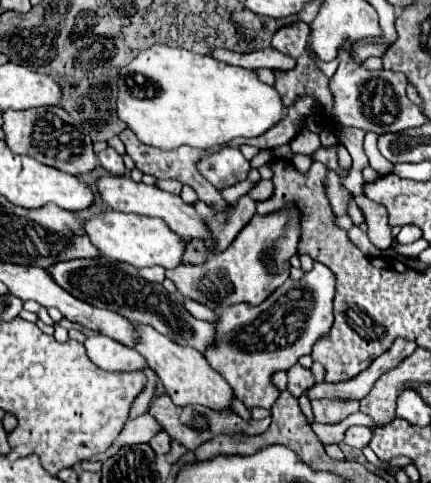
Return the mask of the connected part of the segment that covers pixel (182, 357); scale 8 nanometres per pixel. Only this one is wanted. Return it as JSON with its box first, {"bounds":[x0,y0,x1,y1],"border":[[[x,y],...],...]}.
{"bounds":[135,324,233,412],"border":[[[135,324],[135,326],[137,326],[137,330],[141,330],[141,342],[137,342],[135,350],[141,356],[145,356],[147,366],[159,376],[159,380],[163,382],[173,404],[177,404],[177,406],[201,404],[201,406],[207,406],[207,408],[217,410],[217,412],[231,410],[231,400],[233,400],[231,386],[225,382],[225,378],[221,378],[209,366],[209,362],[205,360],[205,356],[201,352],[193,350],[191,346],[175,344],[173,340],[161,336],[151,326],[141,326],[141,324]]]}

